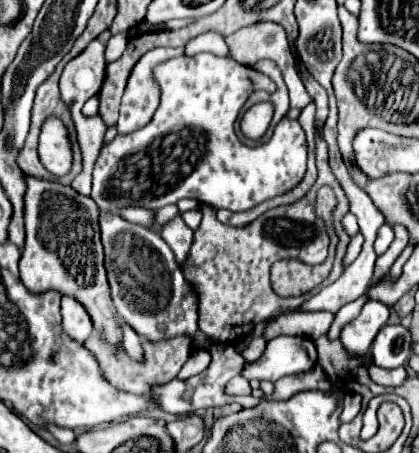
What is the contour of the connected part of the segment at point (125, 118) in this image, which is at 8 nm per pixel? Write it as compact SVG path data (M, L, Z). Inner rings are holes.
M153 48L145 52L131 70L125 94L121 98L117 134L131 134L151 122L159 106L159 86L151 78L155 64L181 56L183 48Z

